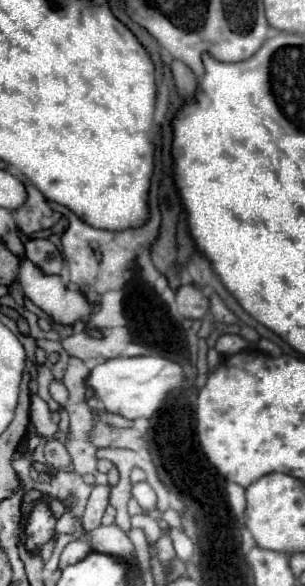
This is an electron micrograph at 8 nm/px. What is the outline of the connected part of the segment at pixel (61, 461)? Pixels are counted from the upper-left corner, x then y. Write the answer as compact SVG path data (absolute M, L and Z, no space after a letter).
M49 440L49 444L45 444L45 458L47 464L53 466L55 470L69 470L71 462L69 462L69 454L65 450L65 446L59 440Z

